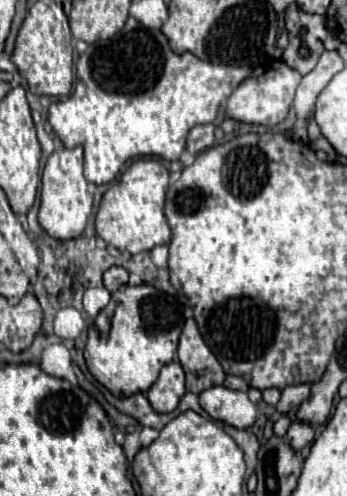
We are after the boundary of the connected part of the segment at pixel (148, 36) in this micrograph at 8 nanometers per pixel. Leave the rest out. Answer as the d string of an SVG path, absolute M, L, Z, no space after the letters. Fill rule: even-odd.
M129 18L123 30L111 40L87 46L77 62L75 92L67 100L51 104L47 120L67 148L83 146L85 178L93 184L107 184L131 158L161 156L165 160L179 160L191 128L215 122L221 104L247 76L249 68L245 66L211 64L191 52L175 54L161 30L143 28L135 18Z

